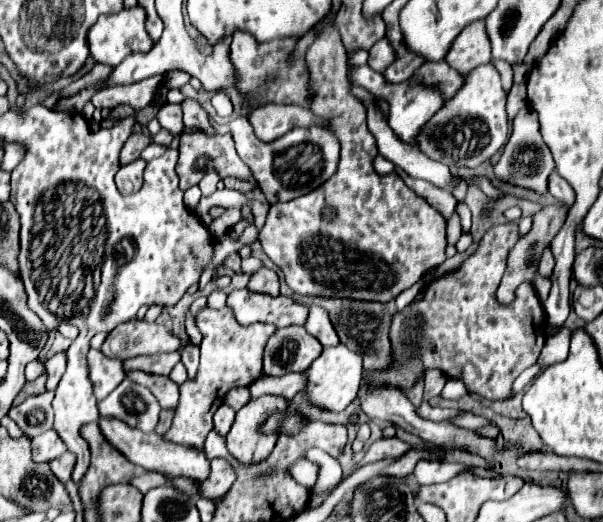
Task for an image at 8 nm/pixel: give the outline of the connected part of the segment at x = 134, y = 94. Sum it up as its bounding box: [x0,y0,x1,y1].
[91,76,162,111]

